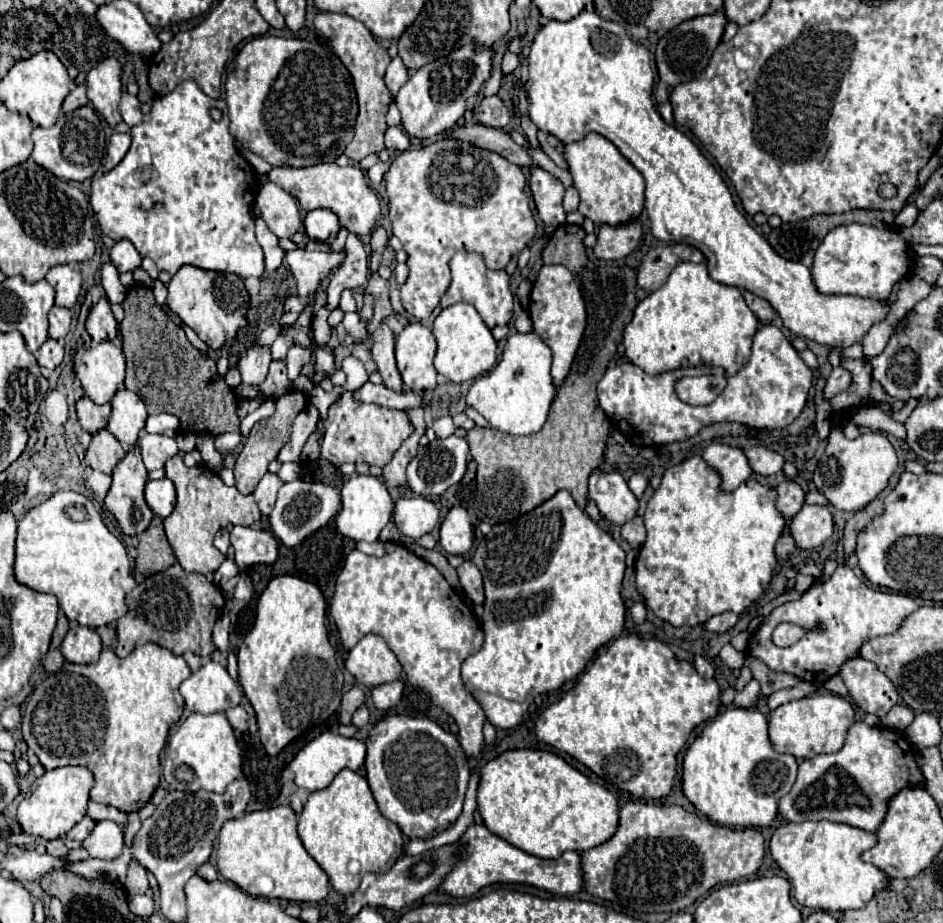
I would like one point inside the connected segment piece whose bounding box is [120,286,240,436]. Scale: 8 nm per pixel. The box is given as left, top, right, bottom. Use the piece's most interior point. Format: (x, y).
(169, 374)

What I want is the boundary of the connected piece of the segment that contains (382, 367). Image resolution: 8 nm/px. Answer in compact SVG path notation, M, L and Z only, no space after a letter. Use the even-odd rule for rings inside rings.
M382 322L372 334L370 334L370 354L372 360L378 366L378 372L384 378L384 384L396 392L402 390L402 378L396 368L394 360L394 334L392 330Z

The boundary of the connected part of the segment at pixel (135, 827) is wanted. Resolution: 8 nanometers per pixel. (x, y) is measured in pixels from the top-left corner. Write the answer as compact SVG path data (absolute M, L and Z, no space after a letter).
M134 812L134 814L130 814L128 816L128 822L126 822L128 826L126 826L126 834L124 834L124 842L128 844L128 842L132 842L132 838L134 838L134 834L140 830L140 818L138 818L138 814Z

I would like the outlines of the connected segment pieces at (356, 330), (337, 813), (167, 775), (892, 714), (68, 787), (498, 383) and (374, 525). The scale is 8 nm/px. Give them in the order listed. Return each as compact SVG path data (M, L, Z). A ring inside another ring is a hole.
M344 312L344 320L342 320L344 328L354 336L354 340L360 340L366 336L366 328L360 320L360 316L356 312Z
M344 768L324 790L312 792L298 818L298 836L306 852L328 874L336 892L348 896L358 886L364 874L388 872L390 866L404 854L404 838L400 828L382 816L368 782L358 772Z
M190 714L176 732L170 734L164 750L162 774L170 788L182 792L224 792L242 772L242 752L234 730L224 714Z
M896 704L896 706L880 720L880 724L882 724L884 728L890 728L890 730L904 730L904 728L912 722L912 718L914 718L914 712L912 712L910 708L906 708L906 706L902 706L902 704Z
M64 766L48 770L42 778L36 778L16 810L16 818L22 826L22 832L30 836L40 836L48 842L68 834L72 826L78 824L86 814L88 792L92 784L94 784L92 772L84 766Z
M516 332L508 336L502 360L488 374L474 380L466 396L466 404L478 410L496 430L508 434L534 434L544 426L550 402L556 394L556 386L550 376L550 362L552 352L536 332Z
M350 476L342 486L342 508L336 514L336 527L340 534L352 538L356 542L374 542L378 540L382 528L390 522L394 512L394 502L384 486L384 482L376 476Z

